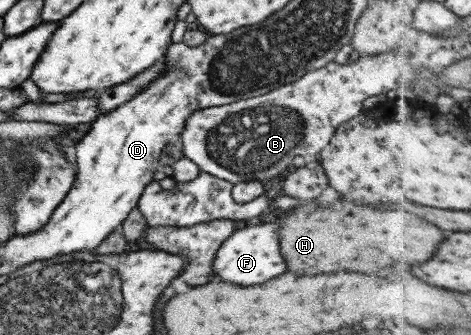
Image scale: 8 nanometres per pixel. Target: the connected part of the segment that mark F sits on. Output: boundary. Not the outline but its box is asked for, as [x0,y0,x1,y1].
[212,223,286,285]

